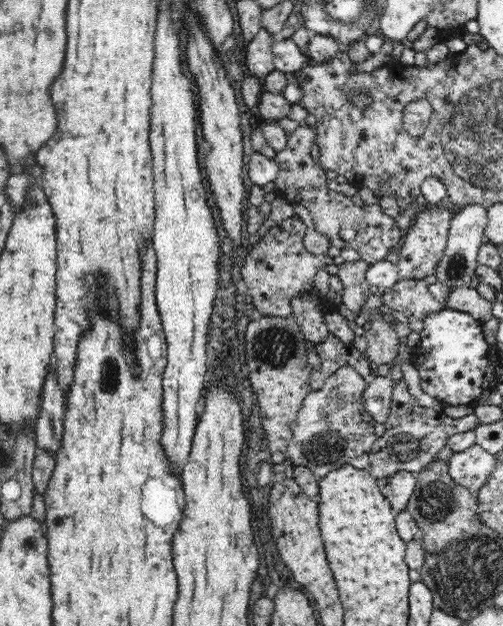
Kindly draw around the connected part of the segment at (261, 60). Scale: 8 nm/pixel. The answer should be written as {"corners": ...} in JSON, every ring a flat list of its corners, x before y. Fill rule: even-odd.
{"corners":[[263,27,260,30,246,45,245,65,250,75,264,82,265,77,275,70,273,47,278,36,268,34]]}

